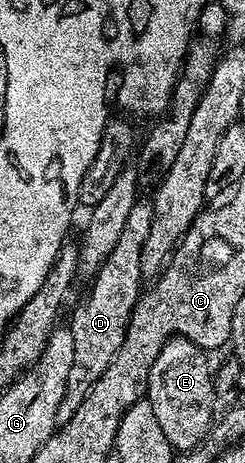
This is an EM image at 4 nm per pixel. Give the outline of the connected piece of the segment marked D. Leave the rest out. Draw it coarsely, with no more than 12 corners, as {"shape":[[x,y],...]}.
{"shape":[[153,202],[132,205],[68,320],[72,370],[55,424],[72,421],[124,345],[143,290]]}

